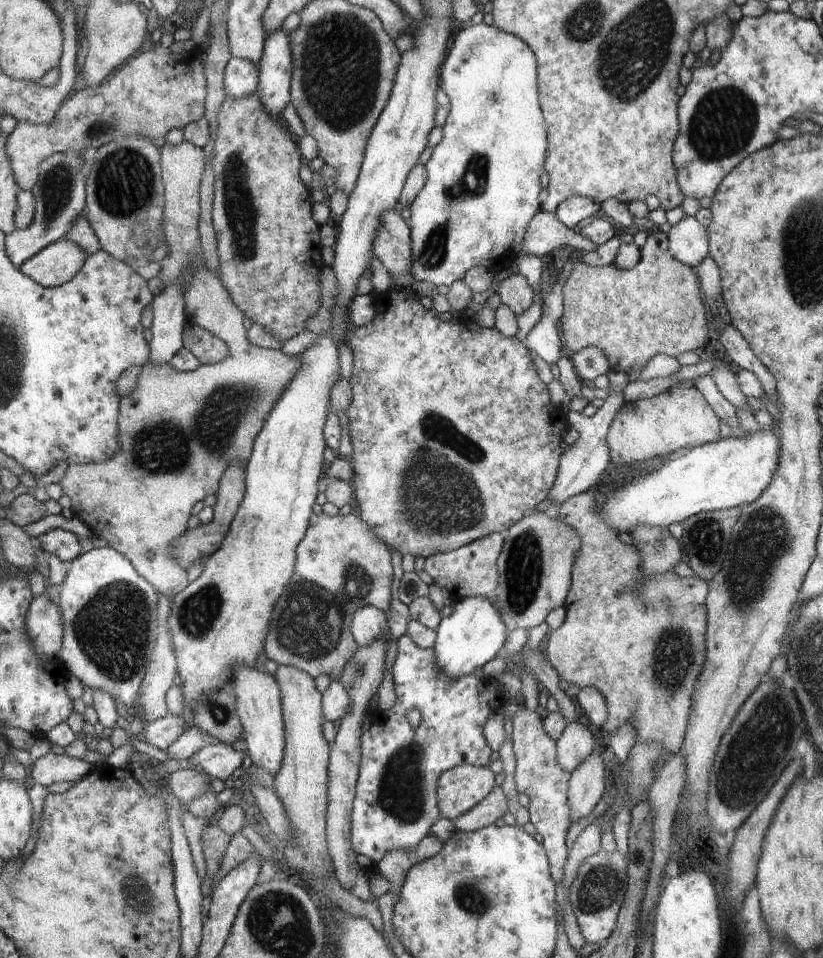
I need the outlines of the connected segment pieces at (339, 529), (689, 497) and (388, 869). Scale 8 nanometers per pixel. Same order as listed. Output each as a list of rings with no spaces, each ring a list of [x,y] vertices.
[[[355,510],[347,515],[336,516],[312,512],[305,536],[296,548],[294,574],[272,608],[264,642],[266,656],[280,666],[294,666],[312,679],[321,674],[339,679],[344,666],[358,650],[351,632],[354,612],[360,606],[374,606],[384,612],[389,610],[392,580],[393,567],[388,546],[376,538],[372,526],[368,526]]]
[[[758,430],[750,432],[746,438],[731,437],[728,440],[718,440],[716,443],[704,444],[683,454],[652,472],[646,472],[632,478],[632,482],[623,483],[612,496],[606,498],[604,506],[599,508],[601,517],[616,533],[629,532],[638,529],[640,525],[668,528],[674,522],[682,522],[699,512],[717,511],[752,504],[770,484],[776,473],[780,459],[780,442],[775,430]]]
[[[390,850],[382,858],[382,862],[378,863],[379,874],[390,882],[387,893],[393,894],[392,897],[397,900],[397,903],[400,900],[400,892],[402,892],[402,886],[404,886],[412,861],[411,856],[404,850]]]

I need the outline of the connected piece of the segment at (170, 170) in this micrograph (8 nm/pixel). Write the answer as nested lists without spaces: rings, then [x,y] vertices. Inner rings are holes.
[[[182,140],[178,144],[167,144],[165,142],[159,143],[160,147],[160,158],[161,158],[161,176],[163,179],[163,186],[165,191],[165,208],[163,210],[163,224],[164,234],[166,235],[166,242],[168,243],[168,255],[161,262],[161,272],[159,278],[162,280],[164,287],[172,286],[172,284],[178,284],[182,286],[182,294],[184,294],[184,306],[186,306],[186,317],[188,322],[192,322],[193,325],[203,327],[205,330],[212,332],[214,336],[226,342],[226,346],[229,347],[228,356],[220,362],[212,365],[202,365],[198,370],[191,372],[180,372],[180,370],[174,370],[172,366],[167,364],[160,364],[160,366],[150,366],[150,364],[144,364],[140,367],[140,374],[135,383],[135,390],[132,394],[121,398],[119,400],[119,416],[118,416],[118,450],[116,454],[112,454],[110,458],[104,458],[104,462],[98,463],[87,463],[87,464],[69,464],[66,474],[62,477],[58,484],[62,488],[64,496],[68,496],[72,501],[72,514],[73,517],[83,521],[90,529],[94,536],[103,536],[108,542],[108,547],[113,550],[120,552],[128,561],[132,564],[132,567],[138,572],[139,576],[142,576],[146,582],[148,582],[157,592],[164,594],[164,596],[174,597],[179,594],[184,588],[189,586],[187,580],[187,572],[176,562],[176,558],[172,556],[172,544],[176,542],[176,538],[182,538],[182,534],[186,532],[190,516],[192,515],[192,508],[199,501],[204,501],[208,496],[217,495],[219,490],[219,481],[222,479],[222,474],[226,470],[226,466],[232,462],[232,460],[240,460],[242,464],[247,464],[252,453],[256,436],[260,433],[264,420],[270,414],[274,402],[280,398],[284,393],[284,388],[288,386],[288,382],[292,382],[292,378],[296,376],[296,370],[300,368],[300,360],[298,355],[288,356],[282,349],[266,349],[256,346],[256,344],[250,344],[248,338],[246,338],[246,328],[244,327],[244,314],[238,310],[236,304],[232,302],[228,292],[224,289],[224,286],[220,283],[219,278],[212,276],[210,270],[206,268],[204,260],[202,260],[202,250],[200,250],[200,236],[198,231],[199,220],[201,216],[200,207],[200,184],[202,182],[202,176],[204,176],[204,170],[206,170],[206,154],[202,148],[197,148],[194,144],[190,144],[186,140]],[[148,552],[155,552],[155,558],[150,560],[147,559]]]

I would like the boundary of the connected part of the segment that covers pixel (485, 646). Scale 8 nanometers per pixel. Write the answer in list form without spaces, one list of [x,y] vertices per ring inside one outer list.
[[[472,596],[462,598],[460,602],[452,602],[454,612],[448,618],[442,618],[436,630],[434,660],[442,674],[448,678],[462,678],[473,675],[474,670],[480,670],[489,661],[493,660],[504,646],[508,630],[511,628],[509,621],[498,614],[486,598]]]

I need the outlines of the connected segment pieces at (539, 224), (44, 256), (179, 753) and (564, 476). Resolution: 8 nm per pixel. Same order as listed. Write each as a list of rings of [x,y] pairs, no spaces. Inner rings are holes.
[[[540,211],[530,220],[524,238],[516,249],[516,257],[525,253],[538,257],[546,256],[546,254],[551,255],[554,249],[563,244],[584,252],[598,249],[581,235],[566,228],[555,214]]]
[[[65,238],[45,246],[18,267],[40,286],[56,288],[72,280],[87,258],[74,242]]]
[[[191,725],[174,744],[168,746],[165,752],[168,754],[168,759],[181,760],[186,763],[189,757],[193,756],[198,750],[214,744],[220,744],[220,740],[195,725]]]
[[[612,385],[608,388],[609,396],[605,400],[602,408],[594,414],[591,418],[584,417],[581,413],[568,411],[566,417],[570,428],[576,429],[578,431],[578,440],[564,451],[564,454],[560,456],[560,468],[558,468],[558,476],[555,480],[555,484],[552,485],[550,494],[554,500],[544,500],[542,504],[538,504],[534,510],[545,511],[545,509],[551,504],[551,501],[556,501],[558,504],[562,504],[567,498],[571,496],[590,491],[590,488],[594,487],[594,484],[598,482],[602,473],[607,470],[608,464],[610,464],[610,454],[608,449],[608,444],[606,443],[606,436],[608,436],[608,428],[614,420],[618,409],[625,405],[623,398],[623,391],[614,390]]]

